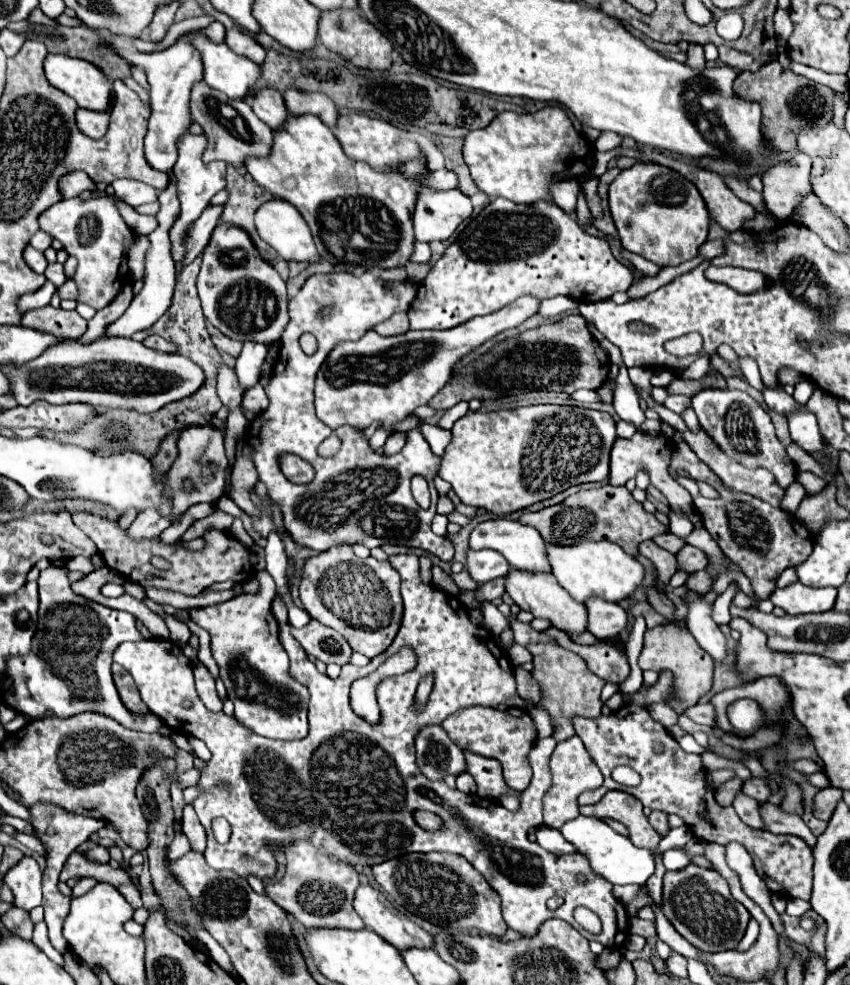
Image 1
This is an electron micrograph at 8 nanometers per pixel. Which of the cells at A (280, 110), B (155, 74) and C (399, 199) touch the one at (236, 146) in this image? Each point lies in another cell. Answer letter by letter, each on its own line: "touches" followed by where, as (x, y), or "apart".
A: touches (258, 116)
B: touches (190, 99)
C: touches (261, 157)

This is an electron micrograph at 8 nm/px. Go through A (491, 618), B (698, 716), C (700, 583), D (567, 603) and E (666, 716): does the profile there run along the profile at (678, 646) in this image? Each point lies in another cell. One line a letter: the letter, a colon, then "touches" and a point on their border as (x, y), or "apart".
A: apart
B: touches (689, 706)
C: apart
D: apart
E: touches (674, 709)

